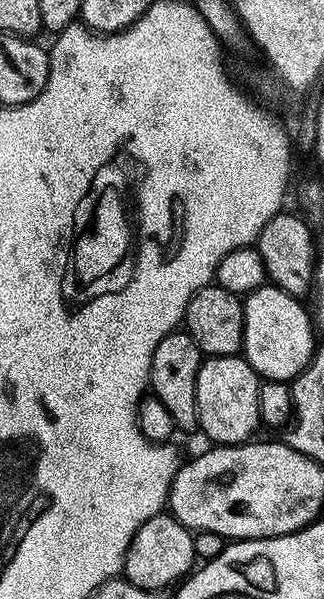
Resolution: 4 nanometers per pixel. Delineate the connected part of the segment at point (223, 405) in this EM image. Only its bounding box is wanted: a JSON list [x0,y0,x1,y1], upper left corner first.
[195,354,263,445]

